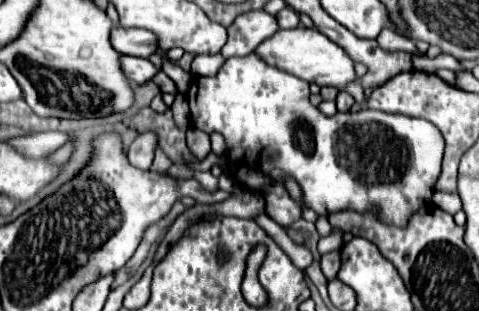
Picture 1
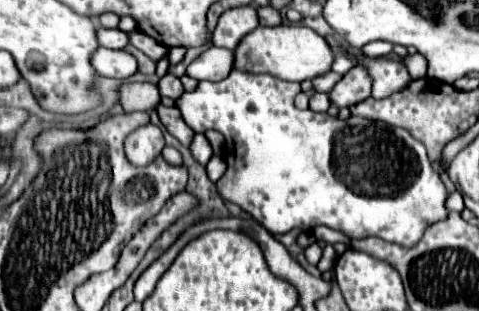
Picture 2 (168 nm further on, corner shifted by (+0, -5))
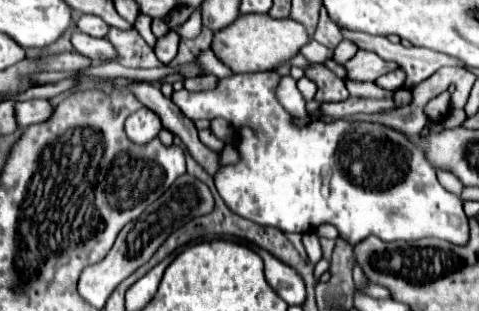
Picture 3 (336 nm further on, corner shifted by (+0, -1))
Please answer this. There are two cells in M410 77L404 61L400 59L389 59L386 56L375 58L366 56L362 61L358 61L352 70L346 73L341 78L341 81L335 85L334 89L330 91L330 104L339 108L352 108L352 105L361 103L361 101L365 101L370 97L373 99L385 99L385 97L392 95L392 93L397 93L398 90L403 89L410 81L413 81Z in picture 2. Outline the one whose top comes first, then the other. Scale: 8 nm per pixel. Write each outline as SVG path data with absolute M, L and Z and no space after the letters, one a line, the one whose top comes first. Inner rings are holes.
M386 56L364 57L358 61L371 80L370 97L373 99L385 99L392 93L397 93L413 81L406 69L404 61L400 59L389 59Z
M355 64L352 70L330 91L330 104L336 107L349 107L370 98L371 80L362 65Z

